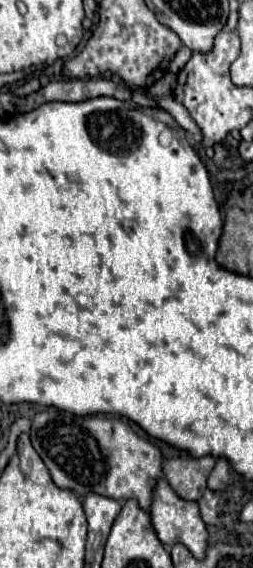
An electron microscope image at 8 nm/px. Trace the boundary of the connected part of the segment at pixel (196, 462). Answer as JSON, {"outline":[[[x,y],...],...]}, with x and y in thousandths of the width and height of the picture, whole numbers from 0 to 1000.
{"outline":[[[842,803],[802,806],[684,806],[644,817],[644,835],[668,856],[723,880],[787,880],[818,863],[818,838],[850,820]]]}

